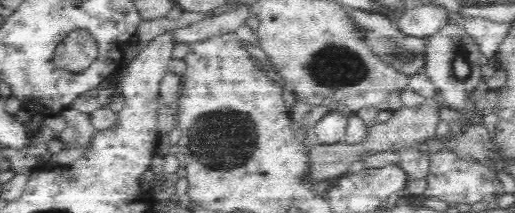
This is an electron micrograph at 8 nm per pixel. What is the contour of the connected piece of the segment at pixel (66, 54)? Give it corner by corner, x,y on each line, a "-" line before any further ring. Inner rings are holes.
88,30
70,32
55,49
53,64
69,74
83,72
97,58
97,41

